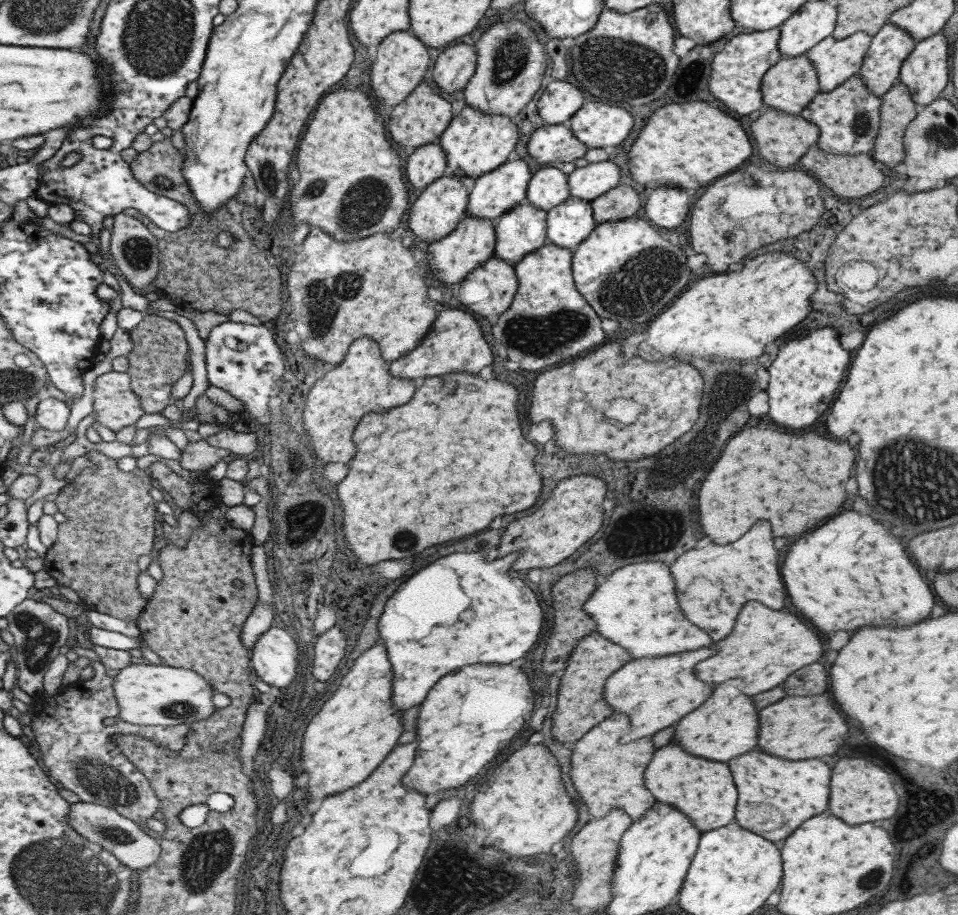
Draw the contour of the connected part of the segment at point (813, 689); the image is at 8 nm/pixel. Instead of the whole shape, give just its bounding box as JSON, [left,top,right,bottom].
[782,664,827,696]

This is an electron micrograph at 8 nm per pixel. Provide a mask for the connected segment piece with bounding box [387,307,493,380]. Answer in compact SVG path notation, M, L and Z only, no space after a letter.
M439 307L435 320L423 340L401 358L388 363L387 371L395 378L407 380L424 379L449 373L477 375L493 360L492 351L489 348L481 335L479 324L469 312Z

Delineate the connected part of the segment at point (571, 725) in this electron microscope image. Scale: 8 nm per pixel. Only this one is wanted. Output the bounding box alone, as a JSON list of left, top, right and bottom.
[551,630,627,743]

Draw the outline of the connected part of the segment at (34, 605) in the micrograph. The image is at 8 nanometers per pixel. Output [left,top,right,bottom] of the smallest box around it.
[7,599,67,695]

